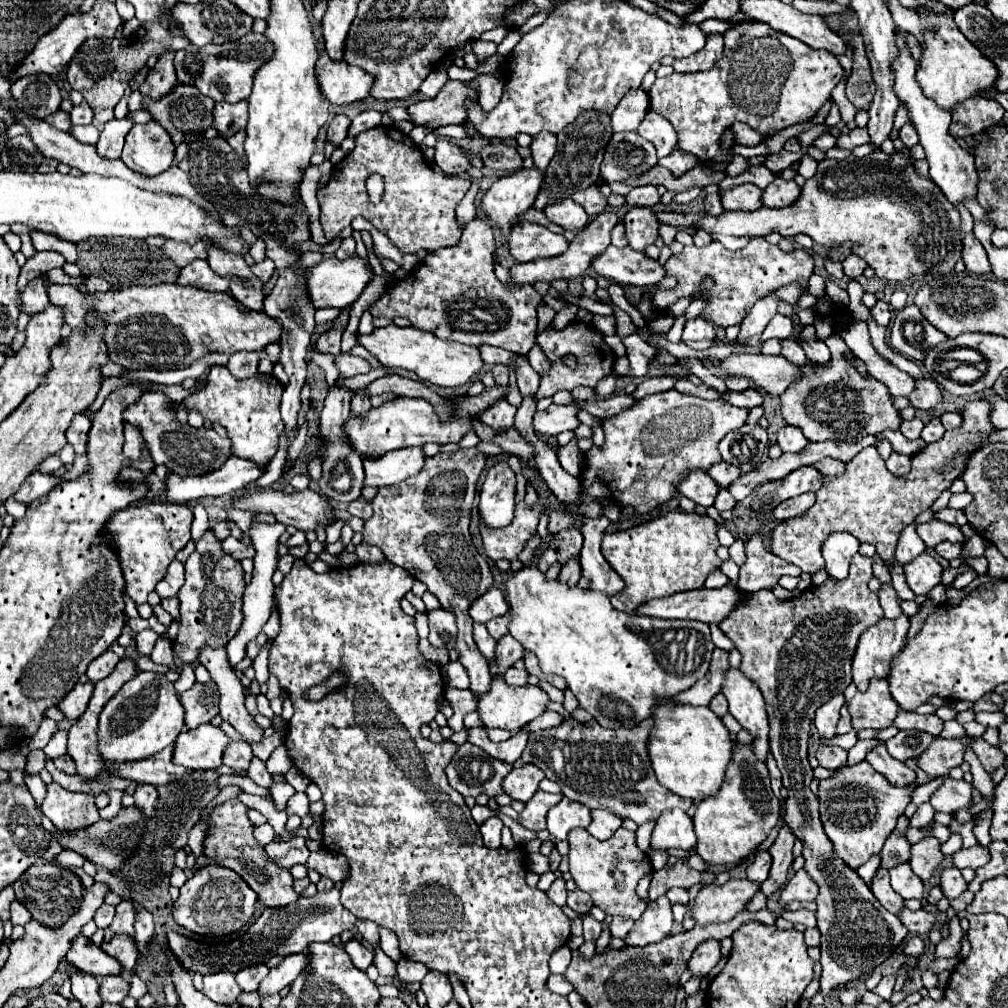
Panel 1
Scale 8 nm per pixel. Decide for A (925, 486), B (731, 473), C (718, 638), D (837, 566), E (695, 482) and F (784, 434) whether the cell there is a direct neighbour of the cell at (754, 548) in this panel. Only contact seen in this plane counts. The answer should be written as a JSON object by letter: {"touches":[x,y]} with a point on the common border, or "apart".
{"A":{"touches":[786,560]},"B":"apart","C":"apart","D":"apart","E":"apart","F":"apart"}

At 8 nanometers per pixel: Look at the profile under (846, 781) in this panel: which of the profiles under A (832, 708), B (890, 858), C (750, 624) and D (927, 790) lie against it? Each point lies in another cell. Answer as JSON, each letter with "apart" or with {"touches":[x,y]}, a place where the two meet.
{"A":"apart","B":{"touches":[890,833]},"C":{"touches":[829,838]},"D":{"touches":[912,793]}}

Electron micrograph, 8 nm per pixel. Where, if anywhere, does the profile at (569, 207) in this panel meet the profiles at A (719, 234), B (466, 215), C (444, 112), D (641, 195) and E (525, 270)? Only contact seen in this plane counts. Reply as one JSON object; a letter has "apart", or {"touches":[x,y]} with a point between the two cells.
{"A":"apart","B":"apart","C":"apart","D":"apart","E":{"touches":[583,227]}}

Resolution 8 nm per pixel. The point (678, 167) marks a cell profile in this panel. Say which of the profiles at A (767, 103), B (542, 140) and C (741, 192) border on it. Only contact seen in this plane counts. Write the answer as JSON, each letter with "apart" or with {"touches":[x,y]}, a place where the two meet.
{"A":{"touches":[690,154]},"B":"apart","C":"apart"}

